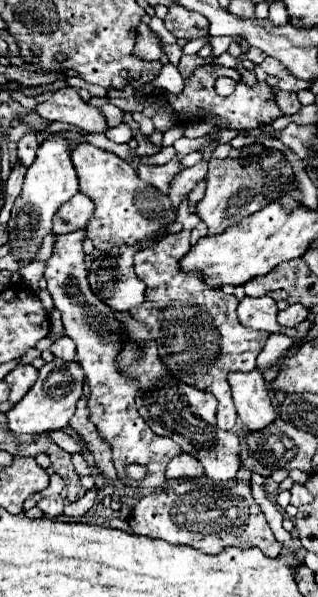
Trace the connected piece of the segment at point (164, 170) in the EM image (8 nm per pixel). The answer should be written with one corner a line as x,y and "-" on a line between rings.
173,157
169,163
165,165
137,165
137,173
143,181
155,185
159,191
167,193
169,191
169,185
171,185
171,179
175,177
175,173
179,173
179,163
181,159
179,157

